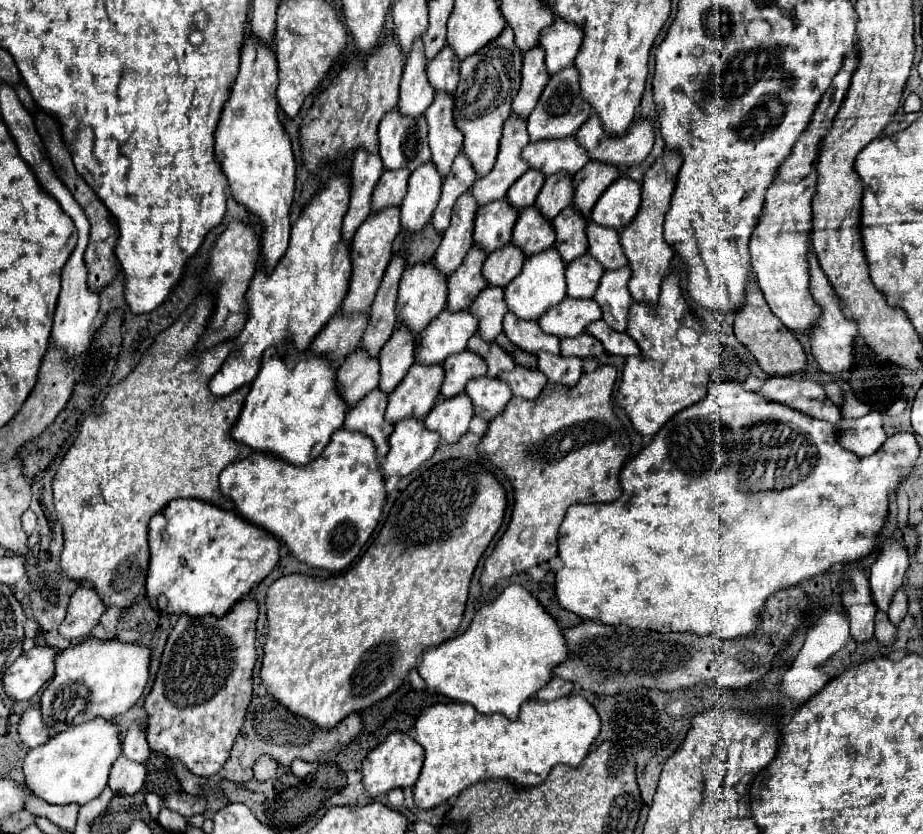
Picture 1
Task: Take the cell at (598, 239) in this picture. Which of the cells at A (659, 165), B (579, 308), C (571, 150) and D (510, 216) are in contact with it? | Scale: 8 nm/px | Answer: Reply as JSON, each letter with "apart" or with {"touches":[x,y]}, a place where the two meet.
{"A":{"touches":[622,248]},"B":"apart","C":"apart","D":"apart"}

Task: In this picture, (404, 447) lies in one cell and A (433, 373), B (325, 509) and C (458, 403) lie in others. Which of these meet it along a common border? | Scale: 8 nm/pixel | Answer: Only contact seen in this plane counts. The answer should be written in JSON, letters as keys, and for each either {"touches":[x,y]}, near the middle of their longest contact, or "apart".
{"A":{"touches":[409,417]},"B":{"touches":[381,469]},"C":{"touches":[432,429]}}

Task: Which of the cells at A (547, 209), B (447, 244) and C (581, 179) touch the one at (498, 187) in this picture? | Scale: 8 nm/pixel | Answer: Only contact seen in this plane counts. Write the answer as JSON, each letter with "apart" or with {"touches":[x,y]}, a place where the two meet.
{"A":"apart","B":{"touches":[474,197]},"C":"apart"}

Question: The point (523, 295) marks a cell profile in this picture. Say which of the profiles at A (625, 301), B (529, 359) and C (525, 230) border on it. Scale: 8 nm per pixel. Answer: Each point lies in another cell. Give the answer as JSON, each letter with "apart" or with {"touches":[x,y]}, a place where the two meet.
{"A":"apart","B":"apart","C":{"touches":[539,251]}}

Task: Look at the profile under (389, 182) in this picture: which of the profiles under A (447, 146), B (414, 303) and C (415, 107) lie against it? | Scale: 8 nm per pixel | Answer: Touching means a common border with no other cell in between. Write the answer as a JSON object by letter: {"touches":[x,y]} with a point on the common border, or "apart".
{"A":"apart","B":"apart","C":"apart"}

